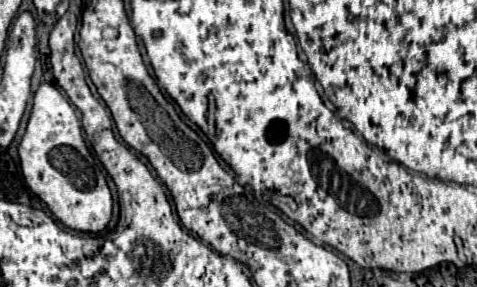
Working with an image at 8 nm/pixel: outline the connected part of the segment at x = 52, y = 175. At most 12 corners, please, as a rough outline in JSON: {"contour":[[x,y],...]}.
{"contour":[[35,92],[19,158],[61,224],[89,234],[111,190],[73,106]]}

